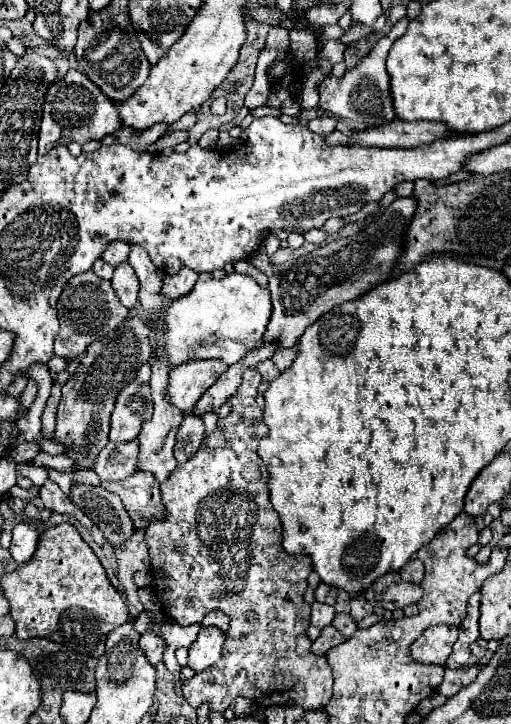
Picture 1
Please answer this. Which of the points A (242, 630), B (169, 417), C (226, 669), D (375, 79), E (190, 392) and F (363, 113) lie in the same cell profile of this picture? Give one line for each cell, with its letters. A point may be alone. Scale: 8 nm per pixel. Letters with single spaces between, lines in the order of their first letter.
A C
B
D F
E

